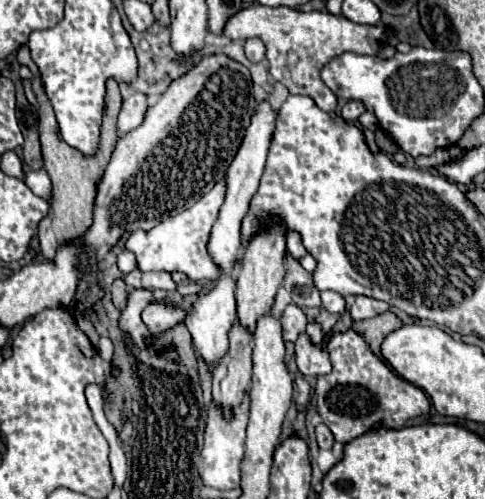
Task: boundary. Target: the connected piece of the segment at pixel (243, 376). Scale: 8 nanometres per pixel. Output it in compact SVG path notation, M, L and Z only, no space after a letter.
M235 322L229 330L229 350L213 370L213 400L231 408L251 384L251 332Z

